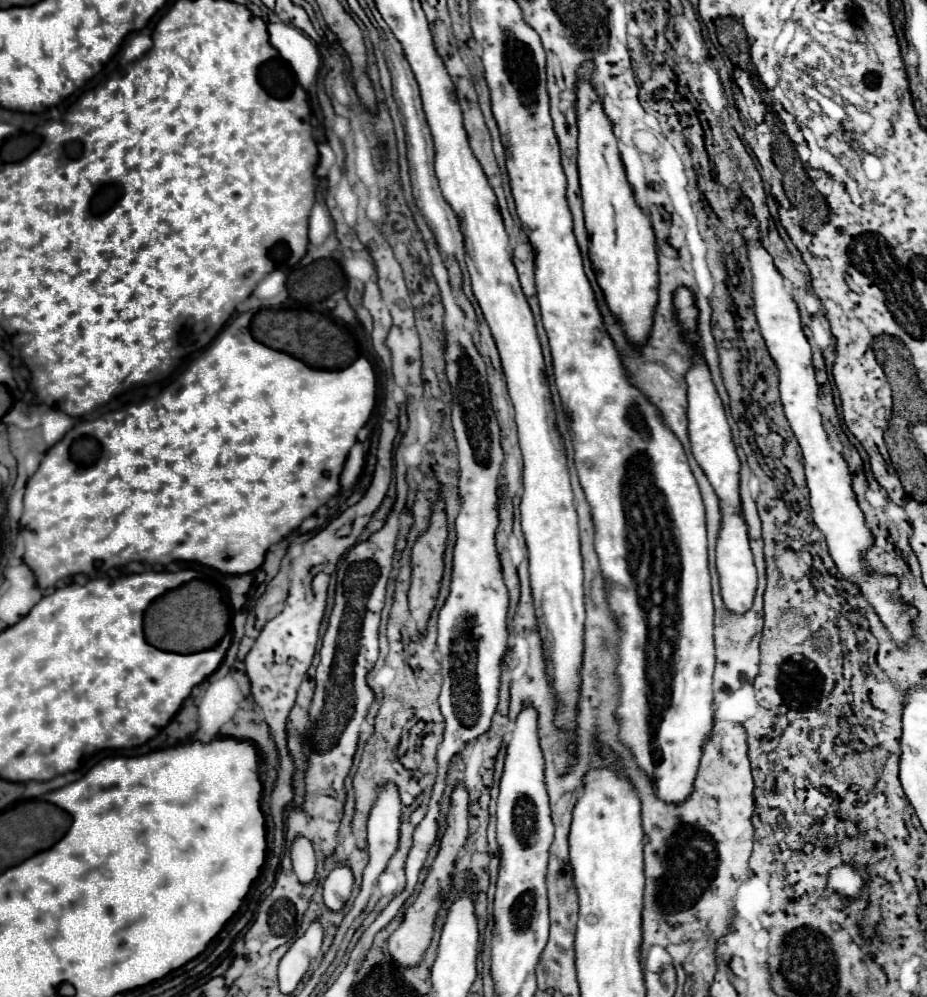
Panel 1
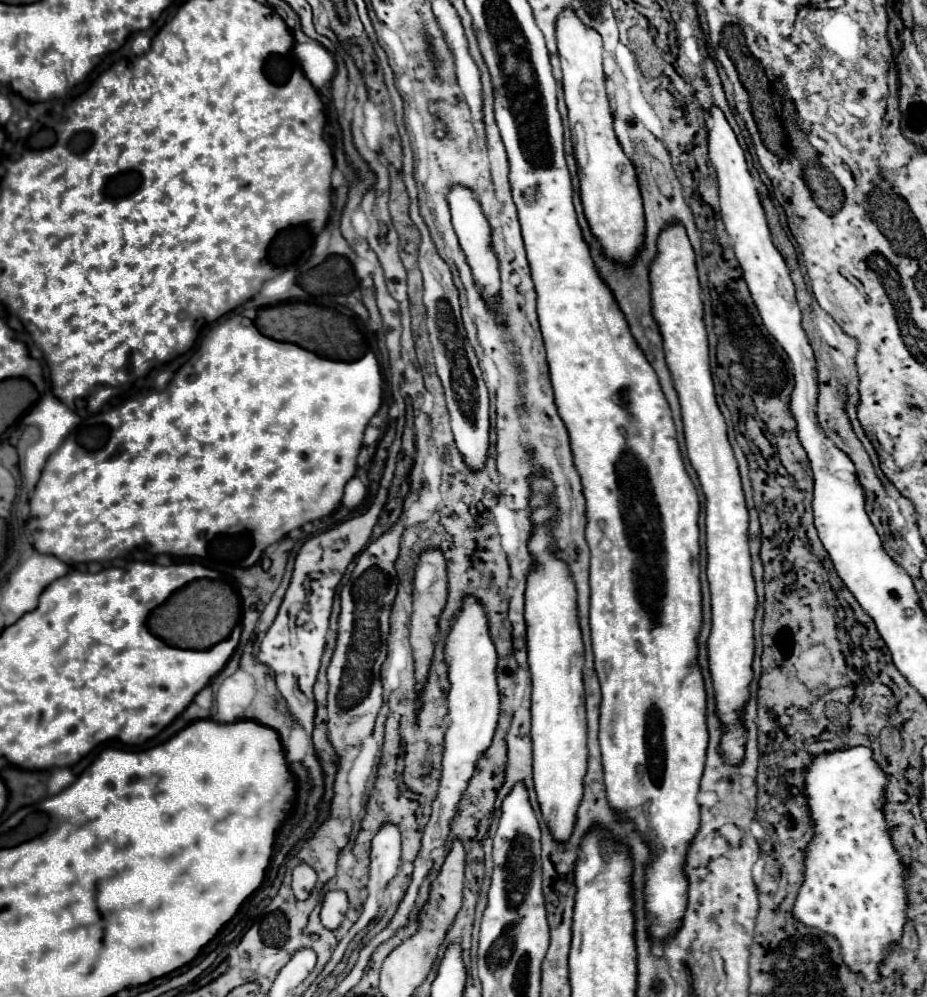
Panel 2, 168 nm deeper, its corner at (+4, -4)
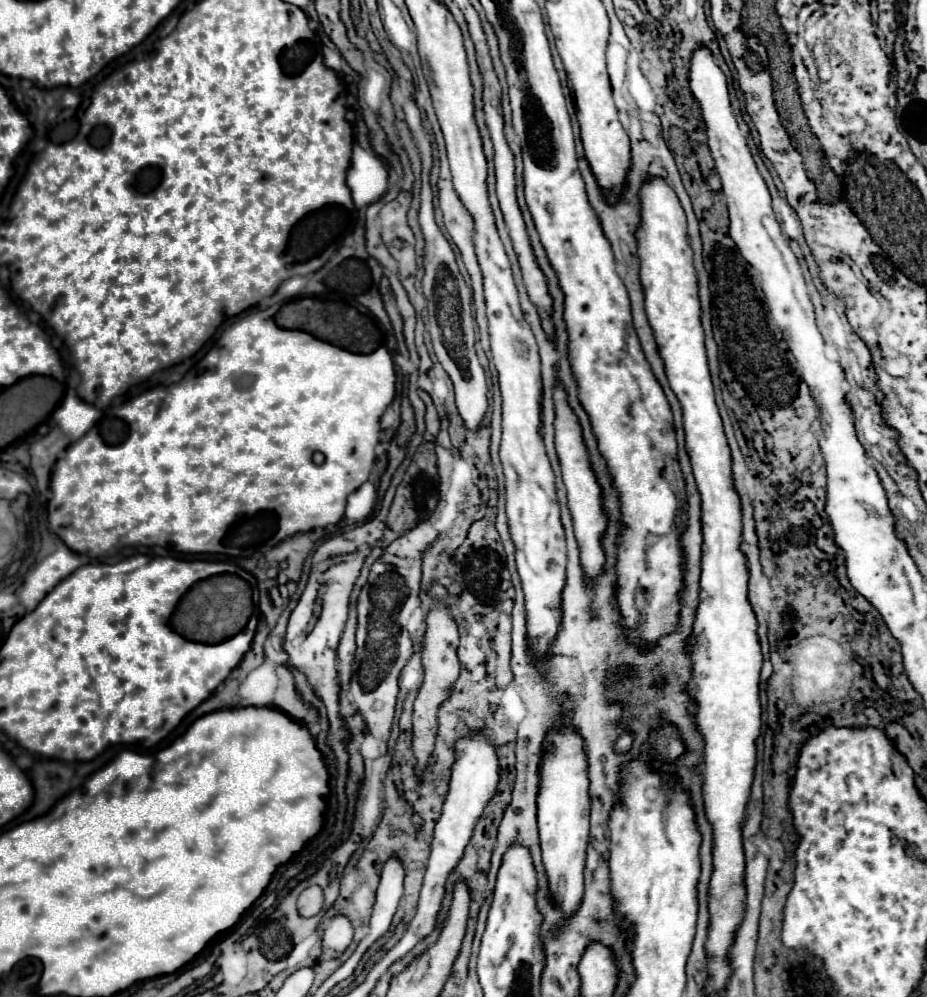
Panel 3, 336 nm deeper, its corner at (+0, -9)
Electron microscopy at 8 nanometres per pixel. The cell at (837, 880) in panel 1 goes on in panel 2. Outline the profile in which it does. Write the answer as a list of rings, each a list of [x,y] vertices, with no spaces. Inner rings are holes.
[[[853,747],[853,749],[841,749],[841,751],[833,751],[833,753],[821,753],[821,757],[813,757],[811,765],[805,771],[805,795],[807,795],[807,805],[813,817],[813,837],[805,847],[805,879],[803,885],[799,887],[797,899],[795,899],[795,907],[793,907],[793,915],[797,921],[801,921],[807,927],[815,927],[821,929],[823,933],[831,935],[833,939],[839,941],[841,947],[841,955],[845,965],[849,967],[849,971],[863,975],[867,981],[879,981],[881,973],[879,973],[879,965],[887,959],[891,947],[895,943],[901,941],[903,937],[903,925],[907,923],[907,891],[905,891],[905,879],[907,879],[907,865],[903,865],[901,853],[897,853],[897,849],[893,847],[891,841],[891,827],[885,821],[883,815],[883,807],[885,807],[884,788],[887,784],[885,771],[879,767],[879,763],[873,759],[873,751],[869,747]]]

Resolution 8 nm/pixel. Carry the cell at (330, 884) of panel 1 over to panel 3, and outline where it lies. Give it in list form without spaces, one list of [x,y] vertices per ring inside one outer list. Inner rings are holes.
[[[335,914],[327,924],[325,924],[325,934],[323,934],[323,948],[331,950],[335,954],[341,954],[353,940],[353,926],[347,916]]]

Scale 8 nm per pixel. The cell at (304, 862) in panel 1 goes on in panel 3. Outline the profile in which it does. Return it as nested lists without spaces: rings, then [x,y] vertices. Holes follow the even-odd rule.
[[[307,886],[297,900],[299,914],[305,918],[315,916],[321,910],[321,906],[323,906],[323,890],[319,886]]]

